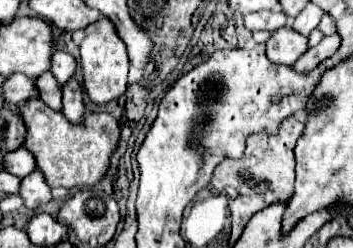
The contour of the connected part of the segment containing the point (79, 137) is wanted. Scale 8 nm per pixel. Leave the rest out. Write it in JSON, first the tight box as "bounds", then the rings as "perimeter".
{"bounds":[19,97,119,187],"perimeter":[[[39,97],[35,99],[27,99],[21,105],[19,111],[21,119],[25,121],[27,127],[27,135],[25,135],[25,149],[29,149],[37,161],[37,169],[45,175],[45,181],[49,187],[81,187],[81,185],[95,185],[107,171],[109,165],[109,157],[117,147],[119,141],[119,123],[113,115],[109,113],[87,113],[83,123],[71,123],[67,121],[59,111],[53,111],[51,107],[47,107]]]}

